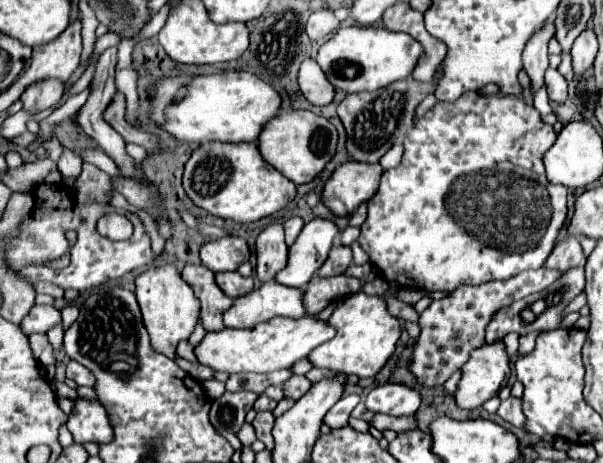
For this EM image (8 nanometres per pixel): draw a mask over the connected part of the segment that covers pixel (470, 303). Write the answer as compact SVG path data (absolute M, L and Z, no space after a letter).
M536 269L536 271L522 271L520 275L500 281L500 283L484 283L480 287L458 287L452 291L446 299L434 301L422 315L420 315L420 327L422 333L418 337L410 371L416 375L416 379L426 387L444 385L446 379L460 369L466 361L472 349L484 345L484 329L488 325L488 319L492 313L496 313L500 307L508 307L510 303L532 295L536 291L542 291L550 287L556 279L560 279L566 271L556 269Z

